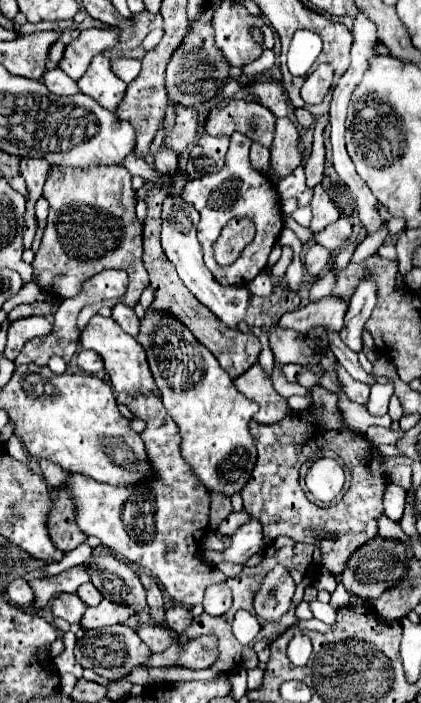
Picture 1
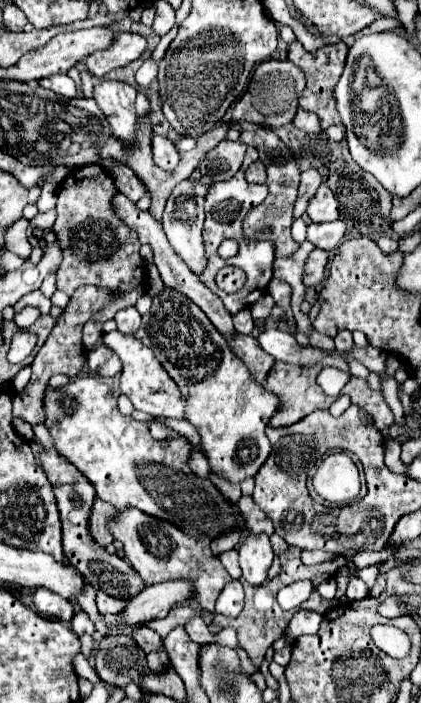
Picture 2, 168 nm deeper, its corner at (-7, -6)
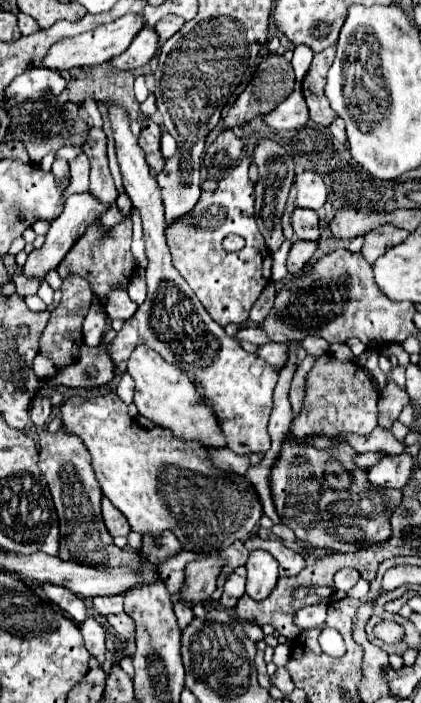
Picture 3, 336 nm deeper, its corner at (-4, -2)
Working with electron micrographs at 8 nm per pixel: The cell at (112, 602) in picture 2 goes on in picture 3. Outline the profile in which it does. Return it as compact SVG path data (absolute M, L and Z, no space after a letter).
M98 596L94 598L94 610L100 616L108 616L108 614L120 614L122 612L122 596Z

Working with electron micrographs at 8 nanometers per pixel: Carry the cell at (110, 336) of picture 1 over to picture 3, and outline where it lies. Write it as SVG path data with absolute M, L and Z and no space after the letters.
M142 344L136 346L128 358L128 374L136 382L134 404L142 416L150 418L162 428L170 428L178 438L198 440L204 446L214 448L224 446L224 438L220 438L220 430L216 430L216 418L212 418L212 410L204 406L200 394L196 392L184 370L164 362L160 354Z

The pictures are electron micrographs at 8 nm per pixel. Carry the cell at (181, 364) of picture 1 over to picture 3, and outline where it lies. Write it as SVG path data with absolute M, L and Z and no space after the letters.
M108 104L108 120L112 126L112 136L116 144L116 156L122 170L124 190L130 196L134 208L140 210L144 242L146 242L146 282L148 282L148 298L136 310L136 314L126 320L122 330L116 334L112 342L100 344L106 350L114 364L120 364L130 356L130 350L136 344L152 346L166 362L182 364L188 362L188 374L196 376L198 388L202 392L202 400L212 408L218 426L226 438L226 446L240 454L266 454L270 448L268 436L268 418L272 412L272 392L278 380L278 374L256 354L244 352L236 338L228 336L224 328L210 318L206 308L200 304L192 288L180 278L178 270L172 266L170 250L164 238L164 208L160 198L160 188L156 178L150 174L150 166L146 164L144 150L138 144L138 138L130 130L130 116L118 104Z

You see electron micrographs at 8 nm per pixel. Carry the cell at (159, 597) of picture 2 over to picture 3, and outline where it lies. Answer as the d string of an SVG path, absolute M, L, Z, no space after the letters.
M216 554L190 562L184 570L186 578L184 578L184 584L180 590L180 600L188 602L188 604L208 600L210 594L216 590L216 580L218 580L218 572L220 572L222 564L224 564L224 560Z

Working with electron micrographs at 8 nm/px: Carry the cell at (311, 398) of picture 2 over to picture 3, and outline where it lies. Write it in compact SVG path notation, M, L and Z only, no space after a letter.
M324 354L306 376L306 396L300 414L290 422L290 434L298 438L320 432L326 436L366 436L376 428L376 404L378 392L370 386L370 380L360 364L340 362L332 354Z

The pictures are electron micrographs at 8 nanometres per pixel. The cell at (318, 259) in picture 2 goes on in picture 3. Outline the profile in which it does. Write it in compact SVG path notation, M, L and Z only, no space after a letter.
M296 240L290 254L288 254L288 272L290 274L298 274L314 256L314 252L318 250L316 242L304 242L304 240Z

